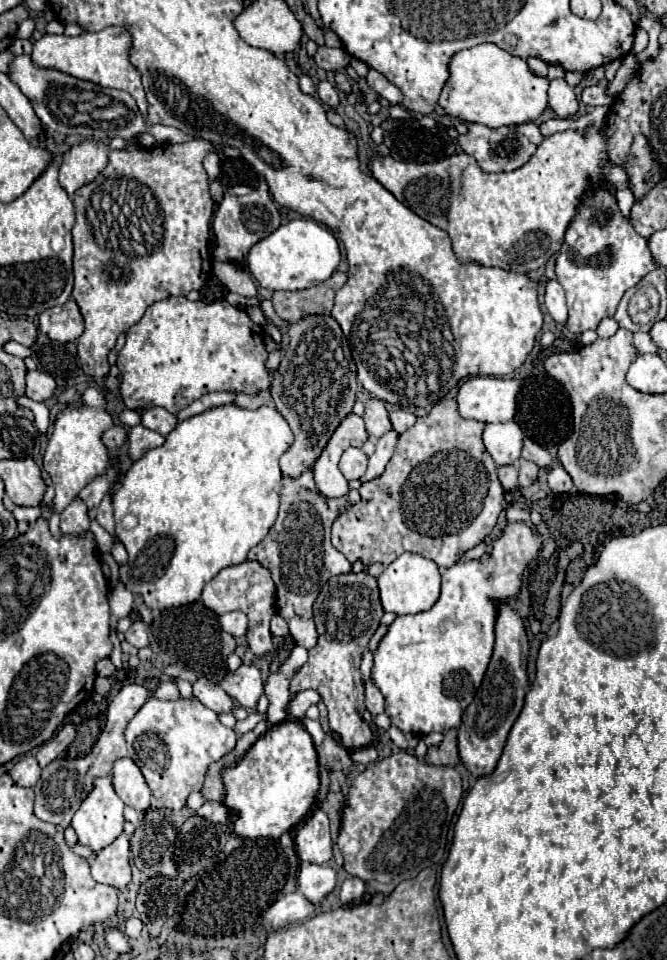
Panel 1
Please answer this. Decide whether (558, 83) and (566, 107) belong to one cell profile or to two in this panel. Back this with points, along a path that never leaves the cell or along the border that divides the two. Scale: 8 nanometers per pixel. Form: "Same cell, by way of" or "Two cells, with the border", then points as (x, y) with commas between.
Same cell, by way of (559, 95)

